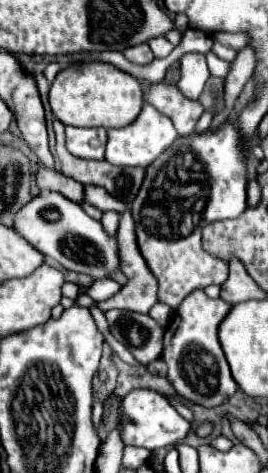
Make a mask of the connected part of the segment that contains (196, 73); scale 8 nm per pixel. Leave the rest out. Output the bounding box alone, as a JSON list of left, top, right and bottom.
[178,54,210,98]

